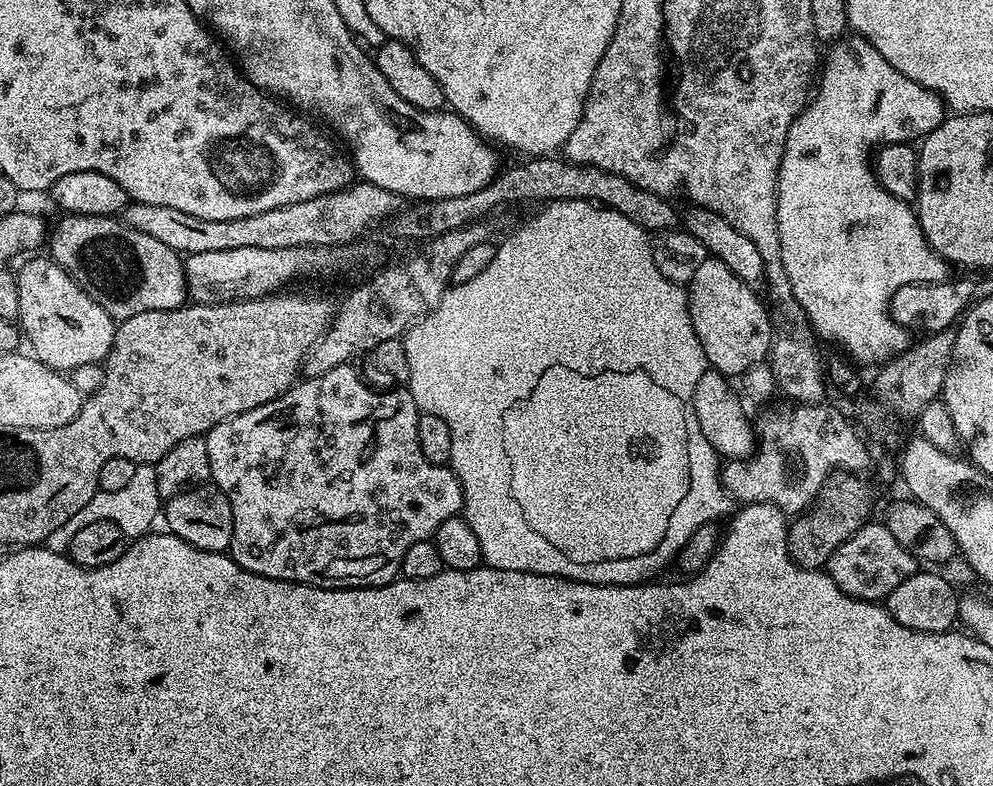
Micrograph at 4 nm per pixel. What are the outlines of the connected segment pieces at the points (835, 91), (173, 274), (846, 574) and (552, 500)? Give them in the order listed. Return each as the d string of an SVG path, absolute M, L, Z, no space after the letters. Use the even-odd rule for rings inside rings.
M855 34L847 38L841 38L827 49L828 65L823 65L818 76L818 87L814 95L805 104L804 109L796 116L796 121L790 126L786 134L786 146L782 154L782 162L778 170L778 182L776 183L776 217L778 218L778 238L782 242L782 266L786 266L786 274L790 278L792 287L792 300L806 310L808 321L812 324L812 330L821 341L829 340L832 344L841 344L854 359L860 364L872 364L891 360L898 352L904 352L910 346L909 329L904 328L888 311L890 302L898 290L898 286L907 284L931 284L944 282L949 279L950 265L943 260L934 249L928 247L926 238L922 234L922 226L916 217L915 207L907 200L894 198L878 181L874 171L874 164L870 157L874 150L886 144L906 144L919 141L928 136L946 119L946 105L937 92L931 92L929 88L923 88L918 82L906 78L874 46L863 36Z
M69 216L59 217L56 229L51 229L50 259L106 314L119 322L134 318L146 310L174 310L184 307L190 293L184 277L184 261L181 253L170 250L150 234L138 234L119 219L107 216Z
M866 523L850 538L846 538L846 542L842 542L838 550L834 550L826 565L828 576L834 578L836 585L855 600L887 601L888 595L897 586L902 586L906 578L918 571L918 562L912 557L910 550L906 550L906 546L902 546L902 542L898 542L898 538L890 534L887 523L876 523Z
M554 200L543 205L544 208L537 216L532 216L521 228L516 228L504 241L496 244L494 258L490 258L490 266L478 274L478 278L470 278L470 282L452 284L445 291L444 296L423 320L417 320L402 339L406 350L406 362L410 366L410 378L406 385L411 392L417 409L423 414L434 414L450 426L450 467L452 473L464 491L464 507L462 515L464 521L474 530L478 537L478 546L482 546L481 561L487 567L498 570L518 570L519 572L533 572L543 576L563 576L566 580L580 580L584 584L638 584L653 579L655 572L663 570L667 564L671 565L676 555L686 546L690 534L698 530L698 526L719 521L719 516L727 517L733 511L734 501L729 496L724 484L720 481L722 467L721 457L712 443L708 440L705 428L698 426L698 414L694 414L694 386L698 386L698 378L709 371L710 365L706 354L702 350L702 342L698 342L698 334L694 334L694 322L690 322L690 306L688 293L681 285L670 282L670 278L662 278L658 266L654 262L652 242L649 233L639 228L626 214L618 214L618 210L607 206L597 206L590 200Z

